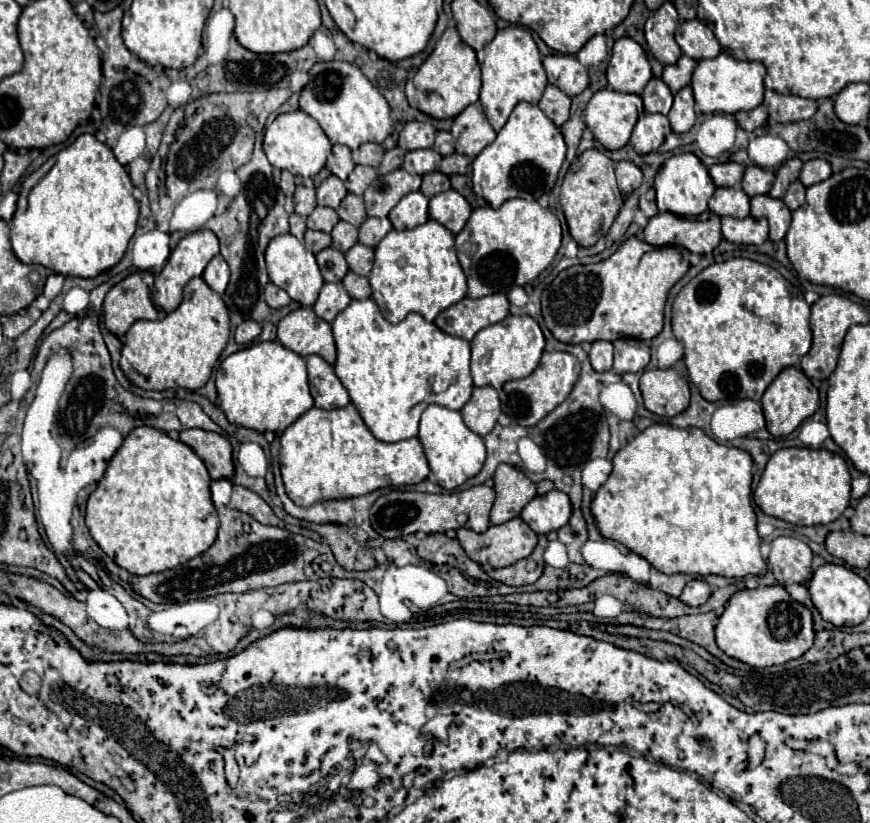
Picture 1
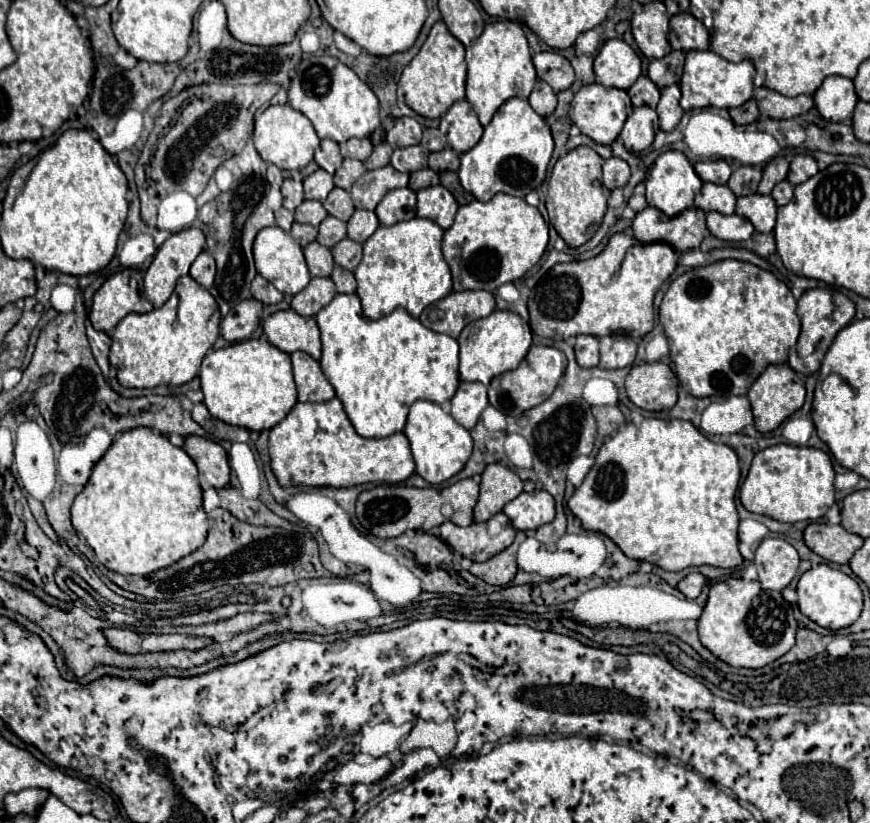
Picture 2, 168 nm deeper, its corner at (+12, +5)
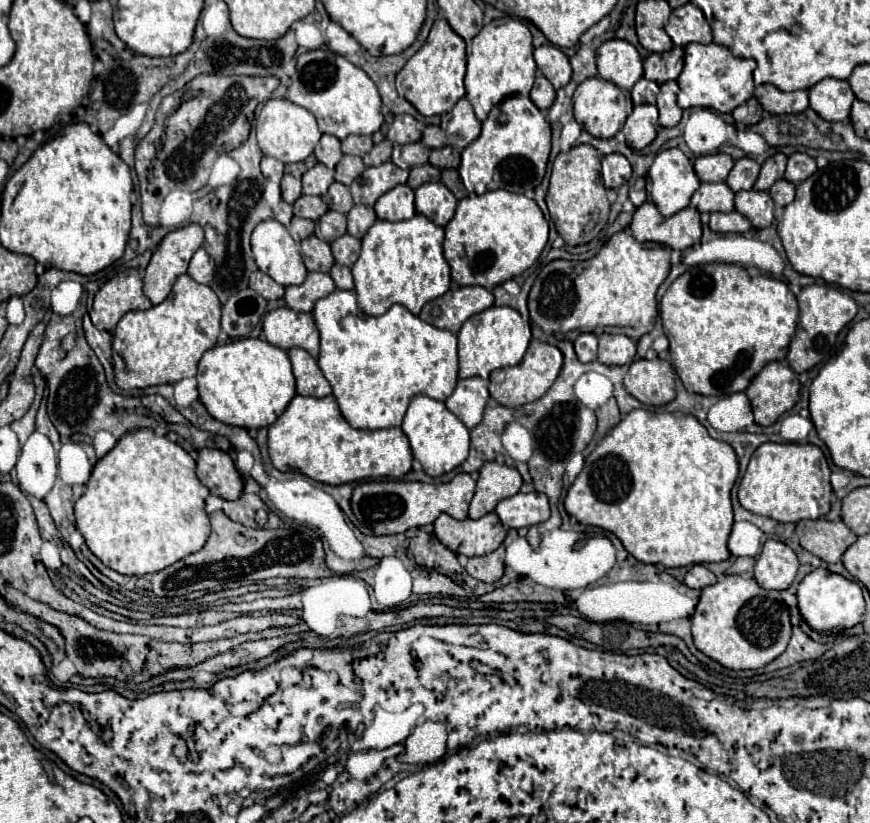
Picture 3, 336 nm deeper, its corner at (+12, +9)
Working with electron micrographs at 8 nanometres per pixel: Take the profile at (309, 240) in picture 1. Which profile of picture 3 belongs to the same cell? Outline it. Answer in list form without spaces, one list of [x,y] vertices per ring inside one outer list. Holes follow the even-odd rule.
[[[292,218],[292,224],[288,226],[288,232],[292,234],[292,238],[296,242],[308,238],[310,234],[314,234],[314,222],[312,220],[306,220],[306,218]]]

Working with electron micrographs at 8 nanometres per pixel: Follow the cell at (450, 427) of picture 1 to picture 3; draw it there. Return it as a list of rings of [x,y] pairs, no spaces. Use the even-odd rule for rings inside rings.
[[[424,394],[414,396],[408,406],[408,416],[404,416],[402,430],[410,440],[414,458],[422,464],[428,476],[442,476],[466,460],[470,448],[470,430],[444,406],[444,402]]]

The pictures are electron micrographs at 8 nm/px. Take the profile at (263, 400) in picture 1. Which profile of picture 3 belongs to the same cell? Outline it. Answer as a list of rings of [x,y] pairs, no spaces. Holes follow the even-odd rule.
[[[240,338],[210,348],[198,364],[196,380],[200,402],[206,406],[210,416],[218,422],[242,428],[270,426],[296,396],[288,354],[260,338]]]

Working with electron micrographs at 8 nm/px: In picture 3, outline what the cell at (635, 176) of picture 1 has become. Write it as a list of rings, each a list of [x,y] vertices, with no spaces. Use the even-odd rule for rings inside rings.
[[[608,154],[602,158],[602,180],[604,186],[618,188],[624,182],[628,182],[632,176],[632,166],[622,154]]]

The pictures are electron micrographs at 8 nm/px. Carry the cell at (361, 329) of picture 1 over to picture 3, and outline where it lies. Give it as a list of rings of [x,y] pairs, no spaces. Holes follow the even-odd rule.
[[[334,290],[332,294],[316,302],[312,316],[320,330],[318,366],[330,382],[338,406],[352,428],[380,430],[400,426],[408,402],[416,394],[428,394],[430,398],[442,402],[454,392],[454,386],[458,382],[456,336],[448,330],[440,330],[436,326],[430,326],[428,322],[422,322],[404,306],[392,306],[382,316],[366,316],[356,304],[354,290]]]

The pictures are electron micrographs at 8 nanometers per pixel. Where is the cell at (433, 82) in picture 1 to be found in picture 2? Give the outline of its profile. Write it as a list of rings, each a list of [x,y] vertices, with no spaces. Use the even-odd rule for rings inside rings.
[[[438,20],[420,52],[412,58],[412,62],[402,72],[398,82],[398,90],[406,96],[406,104],[424,118],[440,118],[454,102],[464,98],[466,86],[466,60],[464,60],[464,46],[458,42],[446,24]]]

